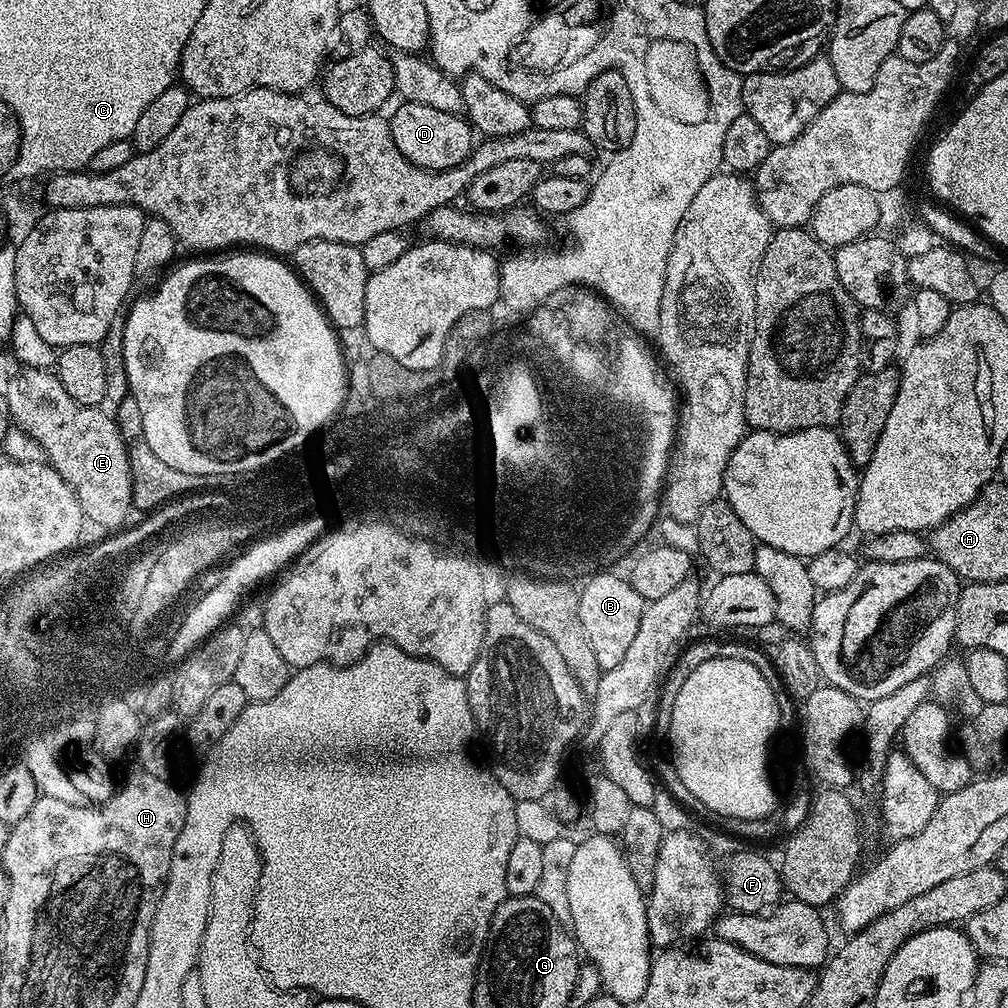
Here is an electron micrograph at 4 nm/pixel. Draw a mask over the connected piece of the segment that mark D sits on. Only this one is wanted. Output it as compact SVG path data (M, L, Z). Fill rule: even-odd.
M401 103L401 108L390 116L394 146L412 164L428 168L431 172L441 172L458 166L472 153L474 147L474 129L463 115L434 110L431 106Z

